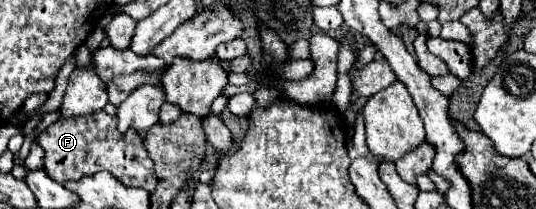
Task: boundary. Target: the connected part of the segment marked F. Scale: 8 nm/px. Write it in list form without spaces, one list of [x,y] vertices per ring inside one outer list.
[[[104,109],[94,111],[82,117],[58,119],[44,133],[38,135],[38,143],[44,149],[44,169],[46,173],[58,181],[78,181],[86,175],[94,175],[98,171],[110,171],[118,181],[128,187],[142,187],[146,191],[156,189],[156,175],[154,175],[154,161],[148,157],[142,137],[136,129],[128,129],[120,133],[116,127],[116,115],[108,115]]]

